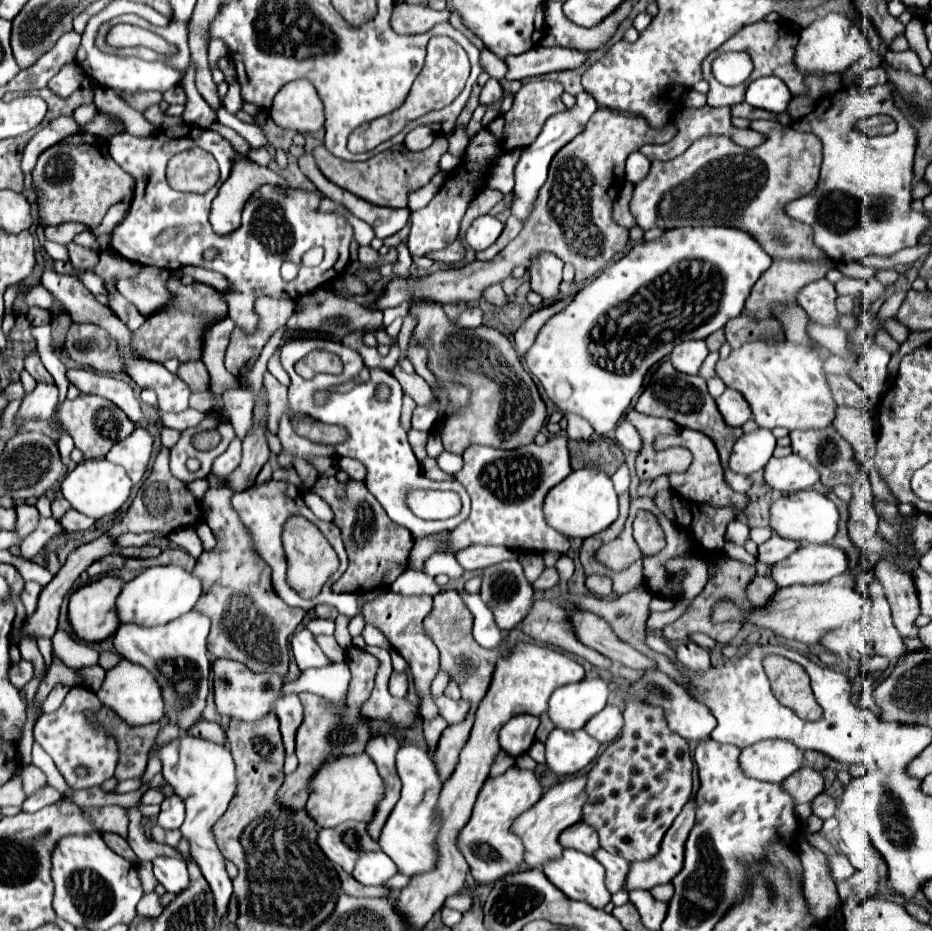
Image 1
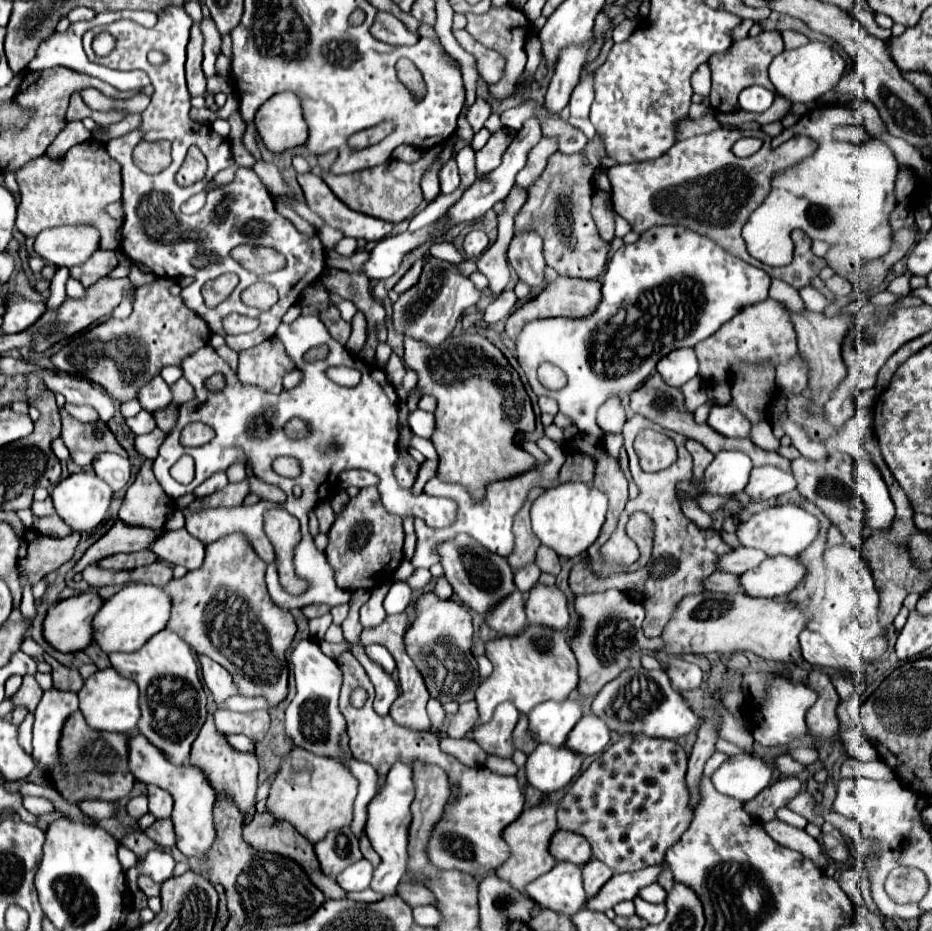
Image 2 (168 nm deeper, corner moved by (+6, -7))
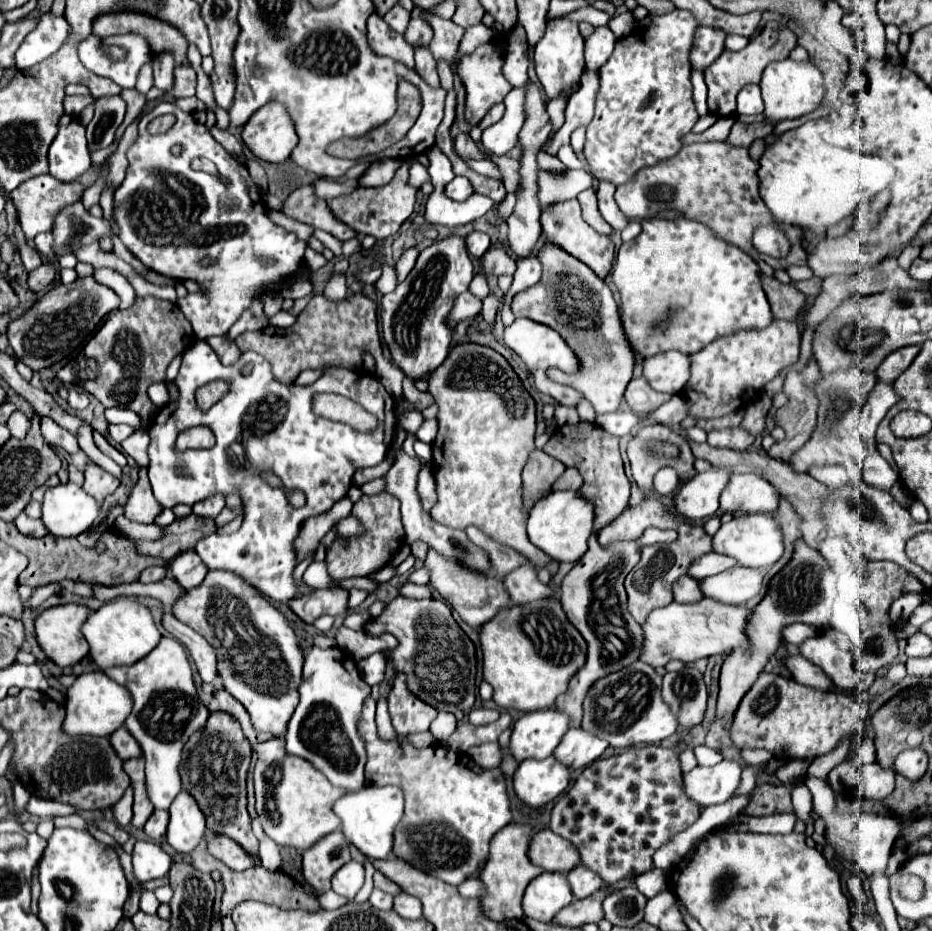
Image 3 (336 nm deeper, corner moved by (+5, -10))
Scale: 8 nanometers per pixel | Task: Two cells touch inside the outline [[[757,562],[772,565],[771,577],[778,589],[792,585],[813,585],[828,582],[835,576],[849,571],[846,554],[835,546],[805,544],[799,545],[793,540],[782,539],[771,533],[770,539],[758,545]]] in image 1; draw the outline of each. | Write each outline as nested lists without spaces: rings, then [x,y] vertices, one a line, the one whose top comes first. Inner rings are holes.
[[[771,533],[771,537],[767,542],[758,545],[756,560],[764,564],[774,565],[784,560],[784,558],[788,557],[791,552],[798,548],[798,542],[782,539],[781,536]]]
[[[805,544],[772,565],[771,577],[778,589],[792,585],[828,582],[849,571],[846,554],[835,546]]]

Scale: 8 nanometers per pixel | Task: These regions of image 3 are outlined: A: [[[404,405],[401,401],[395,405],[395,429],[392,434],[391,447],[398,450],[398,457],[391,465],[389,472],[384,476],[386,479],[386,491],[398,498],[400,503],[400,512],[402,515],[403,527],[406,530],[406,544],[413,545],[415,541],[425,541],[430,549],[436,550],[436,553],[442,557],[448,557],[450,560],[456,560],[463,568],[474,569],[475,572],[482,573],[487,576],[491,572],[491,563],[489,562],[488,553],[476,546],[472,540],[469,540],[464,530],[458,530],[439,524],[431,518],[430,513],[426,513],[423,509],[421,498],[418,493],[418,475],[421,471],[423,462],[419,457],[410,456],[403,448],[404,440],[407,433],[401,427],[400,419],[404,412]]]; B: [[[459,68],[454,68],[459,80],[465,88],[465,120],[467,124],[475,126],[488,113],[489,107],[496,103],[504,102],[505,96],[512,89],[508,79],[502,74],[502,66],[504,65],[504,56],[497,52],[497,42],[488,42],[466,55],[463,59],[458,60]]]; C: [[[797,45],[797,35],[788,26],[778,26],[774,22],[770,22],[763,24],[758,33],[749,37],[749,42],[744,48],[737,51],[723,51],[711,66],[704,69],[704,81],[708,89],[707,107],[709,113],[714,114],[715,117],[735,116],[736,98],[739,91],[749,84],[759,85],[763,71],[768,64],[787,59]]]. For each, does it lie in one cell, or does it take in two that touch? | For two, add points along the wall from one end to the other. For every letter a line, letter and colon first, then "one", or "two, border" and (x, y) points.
A: one
B: one
C: one

